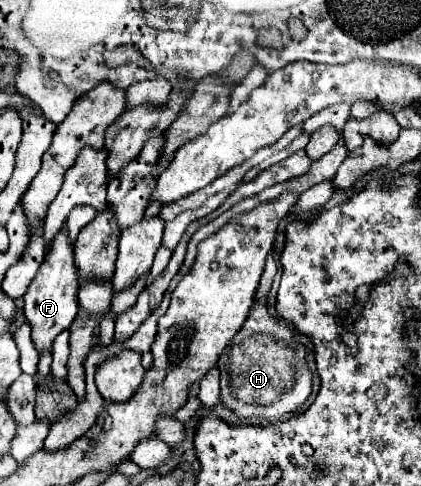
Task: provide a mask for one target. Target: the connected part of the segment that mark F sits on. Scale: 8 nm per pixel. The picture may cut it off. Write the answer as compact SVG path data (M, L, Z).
M67 225L61 227L61 231L55 235L55 239L51 241L49 249L45 251L45 259L39 267L37 277L31 281L27 293L25 293L25 319L31 323L33 329L33 343L37 347L39 353L43 351L51 351L51 343L53 339L69 329L69 325L73 323L75 315L77 315L77 291L79 291L79 271L75 269L75 251L73 251L73 243L69 241L69 233L67 233Z

